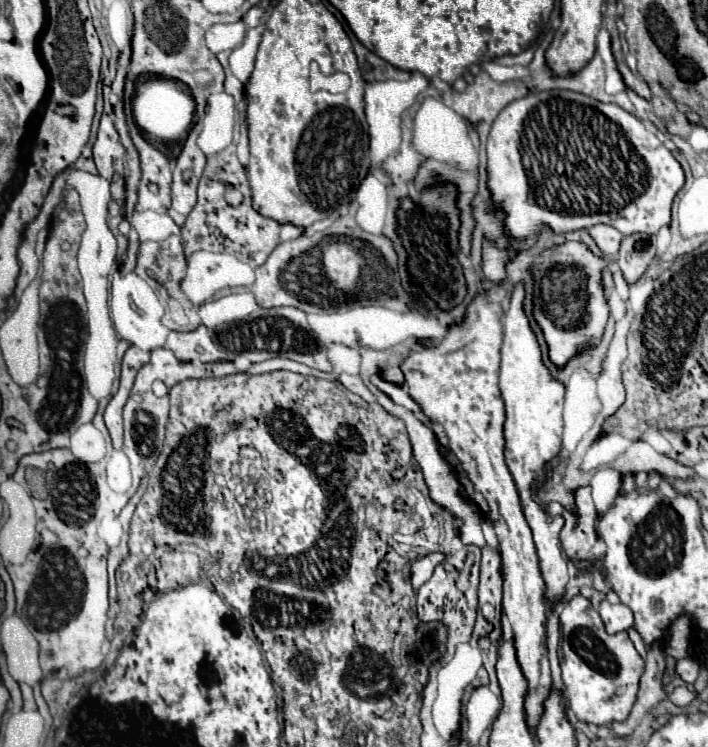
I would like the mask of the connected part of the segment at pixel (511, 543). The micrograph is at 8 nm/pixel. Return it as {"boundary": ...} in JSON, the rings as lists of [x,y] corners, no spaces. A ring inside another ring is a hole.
{"boundary":[[[484,242],[484,276],[490,280],[494,286],[488,292],[482,292],[474,298],[474,302],[468,306],[468,314],[460,326],[452,326],[448,336],[436,344],[436,346],[422,346],[410,350],[410,354],[402,362],[402,374],[404,374],[404,384],[408,386],[408,394],[412,400],[422,408],[426,418],[432,422],[438,422],[444,426],[444,434],[448,438],[448,446],[458,458],[462,470],[474,484],[474,490],[480,492],[488,504],[488,520],[494,526],[494,532],[498,536],[498,548],[500,548],[500,558],[502,558],[502,576],[504,576],[504,598],[502,598],[502,610],[508,616],[512,630],[514,630],[514,646],[516,646],[516,656],[518,664],[528,680],[528,696],[526,696],[526,718],[528,726],[534,730],[534,726],[540,720],[542,714],[542,702],[548,696],[552,688],[552,678],[550,678],[550,664],[548,664],[548,650],[546,650],[546,604],[544,604],[544,580],[540,574],[538,566],[538,556],[536,548],[532,542],[532,530],[524,520],[522,508],[520,508],[520,498],[518,490],[514,486],[514,480],[508,472],[508,466],[504,464],[504,404],[500,390],[498,390],[498,372],[500,372],[500,320],[498,316],[502,314],[502,300],[506,300],[508,290],[502,286],[504,278],[504,260],[510,258],[510,250],[498,250]]]}

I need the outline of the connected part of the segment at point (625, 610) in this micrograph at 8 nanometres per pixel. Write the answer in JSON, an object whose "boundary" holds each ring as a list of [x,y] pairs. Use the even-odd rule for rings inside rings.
{"boundary":[[[604,600],[600,604],[600,616],[602,616],[602,622],[606,626],[606,632],[608,634],[616,634],[616,632],[626,632],[628,628],[634,626],[634,614],[628,606],[624,604],[614,604],[614,602],[608,602]]]}

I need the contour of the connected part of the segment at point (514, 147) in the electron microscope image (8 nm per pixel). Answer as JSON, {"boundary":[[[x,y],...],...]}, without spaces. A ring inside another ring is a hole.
{"boundary":[[[570,90],[534,92],[526,98],[520,98],[520,100],[514,100],[512,104],[508,104],[492,124],[486,150],[488,150],[488,186],[492,192],[492,200],[508,214],[506,216],[506,232],[510,236],[514,236],[522,248],[530,248],[534,244],[536,234],[542,226],[550,226],[554,232],[568,232],[568,230],[576,230],[576,228],[590,228],[594,224],[610,224],[610,226],[618,228],[624,236],[630,236],[636,232],[644,232],[650,236],[658,234],[658,230],[662,226],[670,226],[672,200],[674,200],[676,192],[684,186],[684,170],[682,170],[680,162],[656,138],[656,134],[652,134],[634,114],[626,112],[618,104],[604,104],[604,102],[598,102],[584,94],[570,92]]]}

